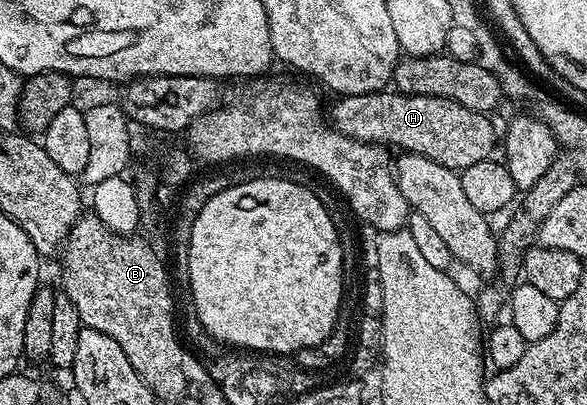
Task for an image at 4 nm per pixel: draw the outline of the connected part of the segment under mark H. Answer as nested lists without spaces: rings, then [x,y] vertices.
[[[380,92],[348,94],[338,101],[329,110],[330,121],[336,130],[357,142],[369,142],[384,148],[396,146],[396,151],[420,154],[456,172],[492,157],[497,150],[497,134],[495,138],[492,119],[448,98]]]

